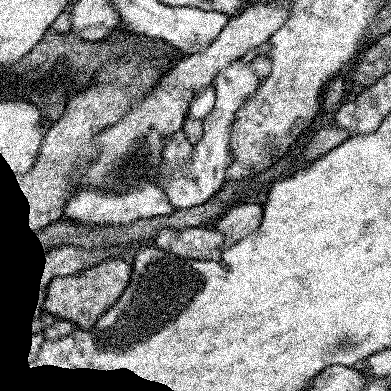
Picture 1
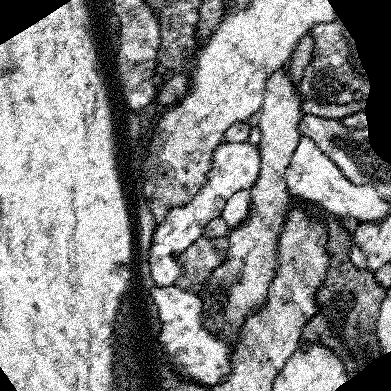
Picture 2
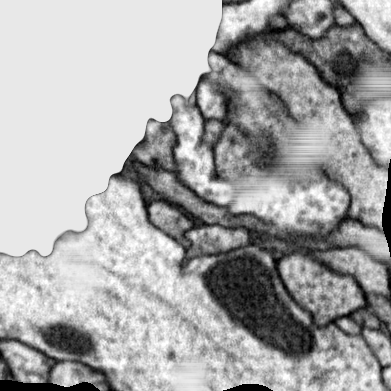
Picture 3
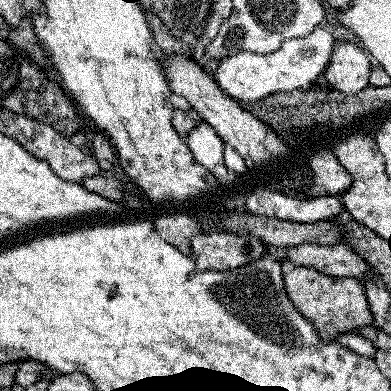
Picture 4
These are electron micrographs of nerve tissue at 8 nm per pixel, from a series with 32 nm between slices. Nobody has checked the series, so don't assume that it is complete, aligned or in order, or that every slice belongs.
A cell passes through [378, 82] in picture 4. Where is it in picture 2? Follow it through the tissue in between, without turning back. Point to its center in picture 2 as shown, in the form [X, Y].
[383, 276]

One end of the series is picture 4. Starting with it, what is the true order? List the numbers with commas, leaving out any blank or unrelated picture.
4, 1, 2, 3

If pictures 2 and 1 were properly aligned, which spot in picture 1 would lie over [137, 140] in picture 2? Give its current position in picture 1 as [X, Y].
[309, 142]

